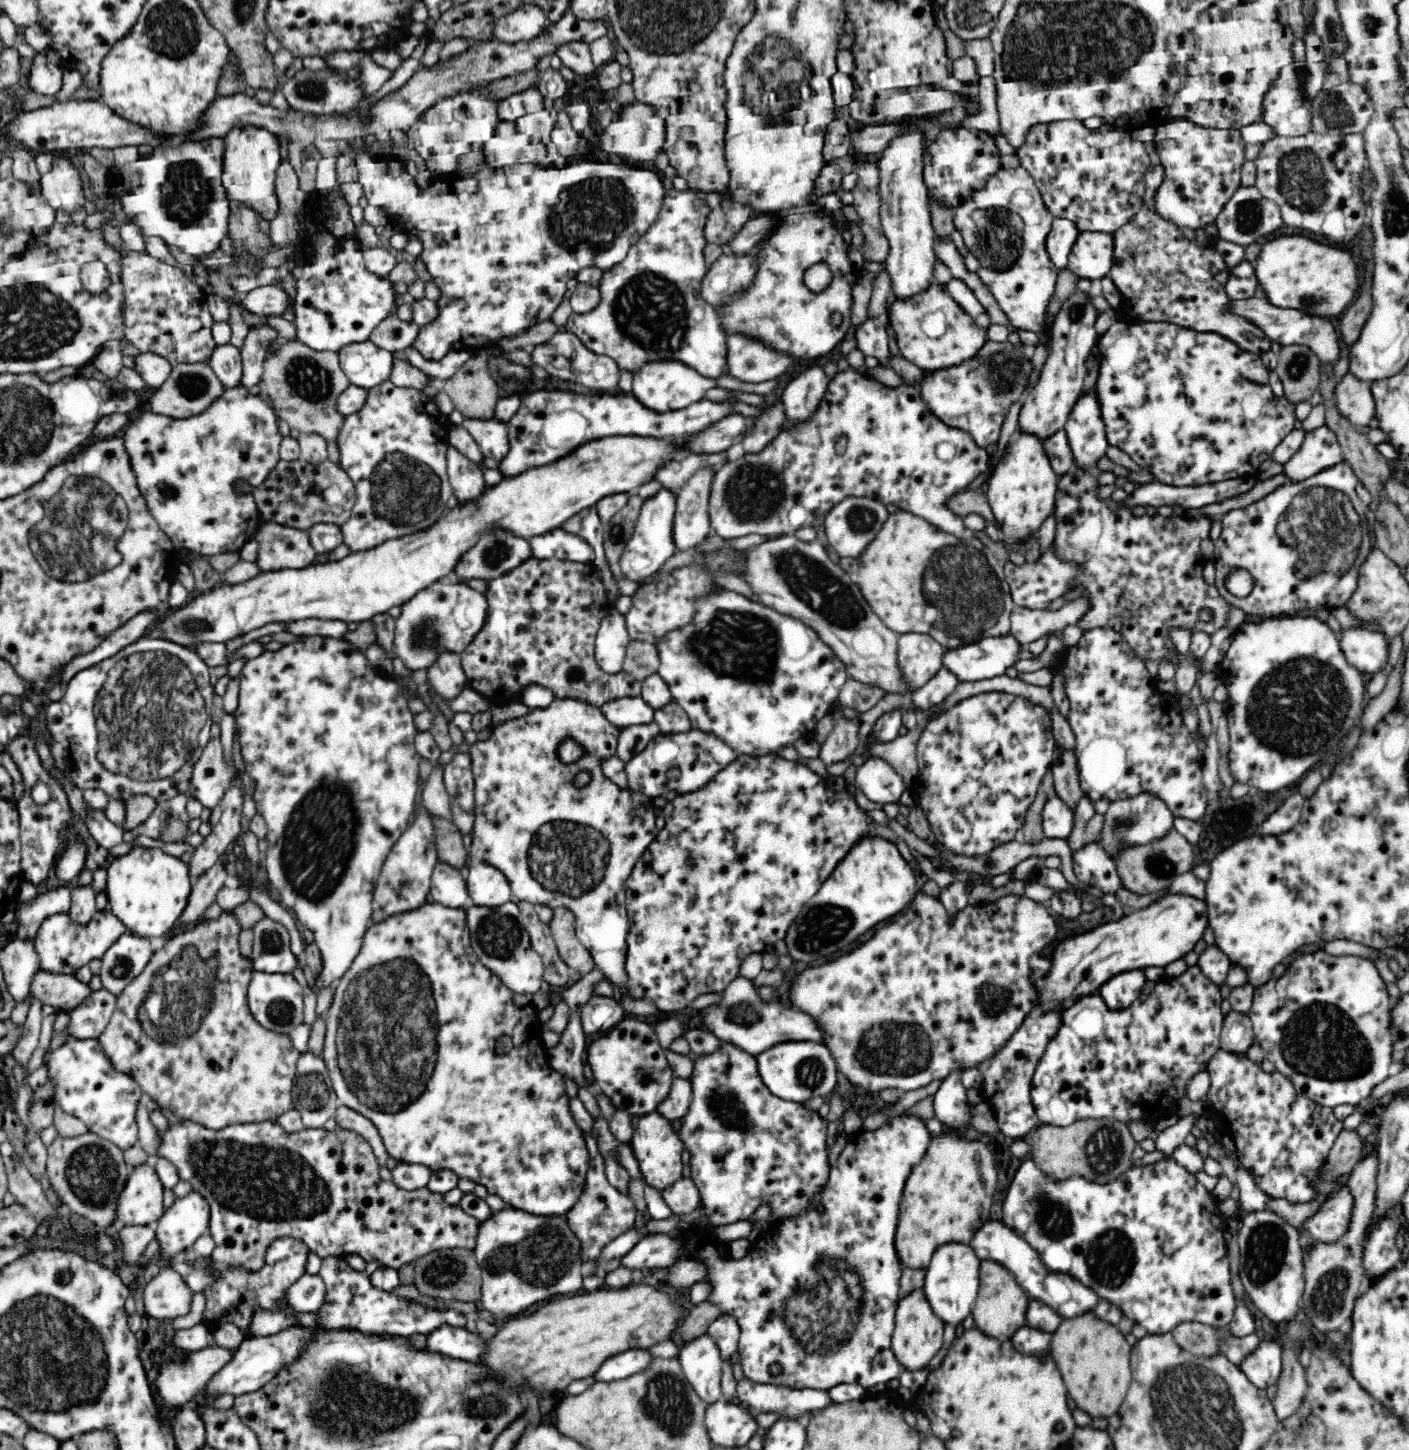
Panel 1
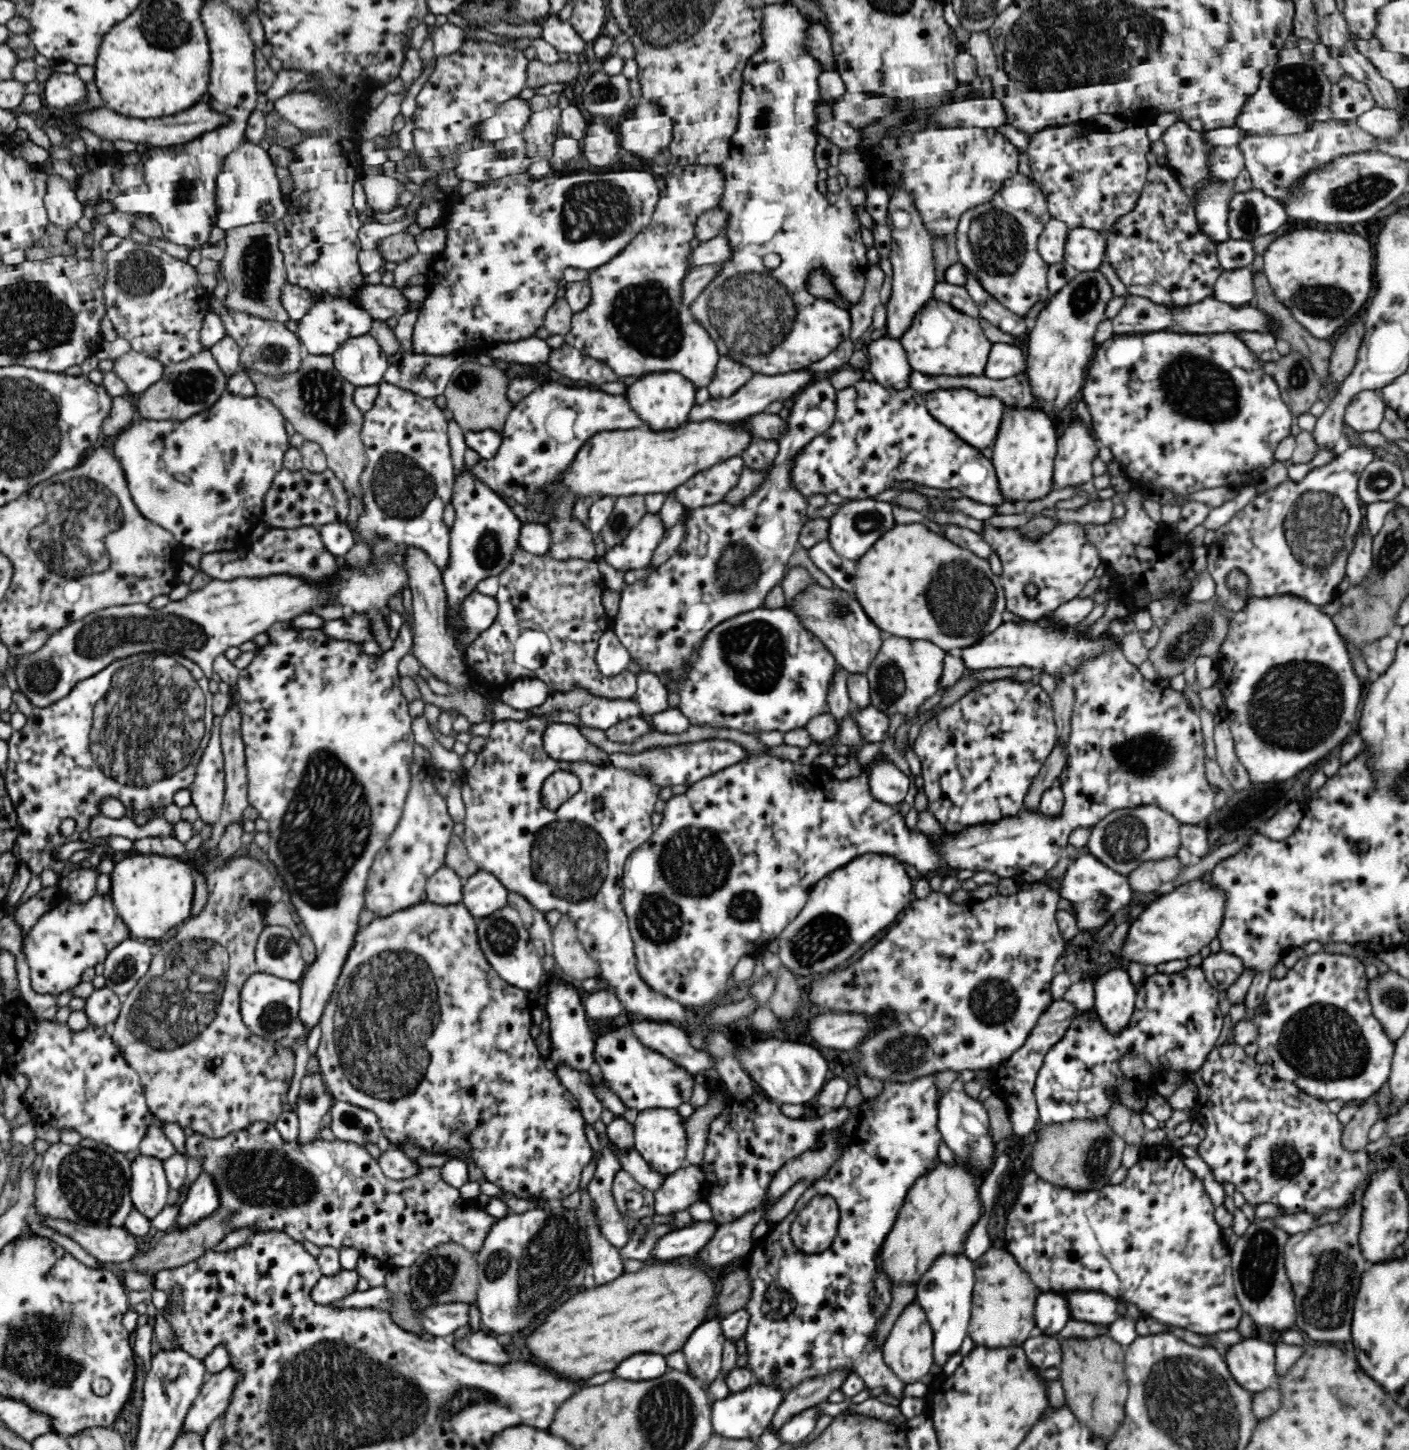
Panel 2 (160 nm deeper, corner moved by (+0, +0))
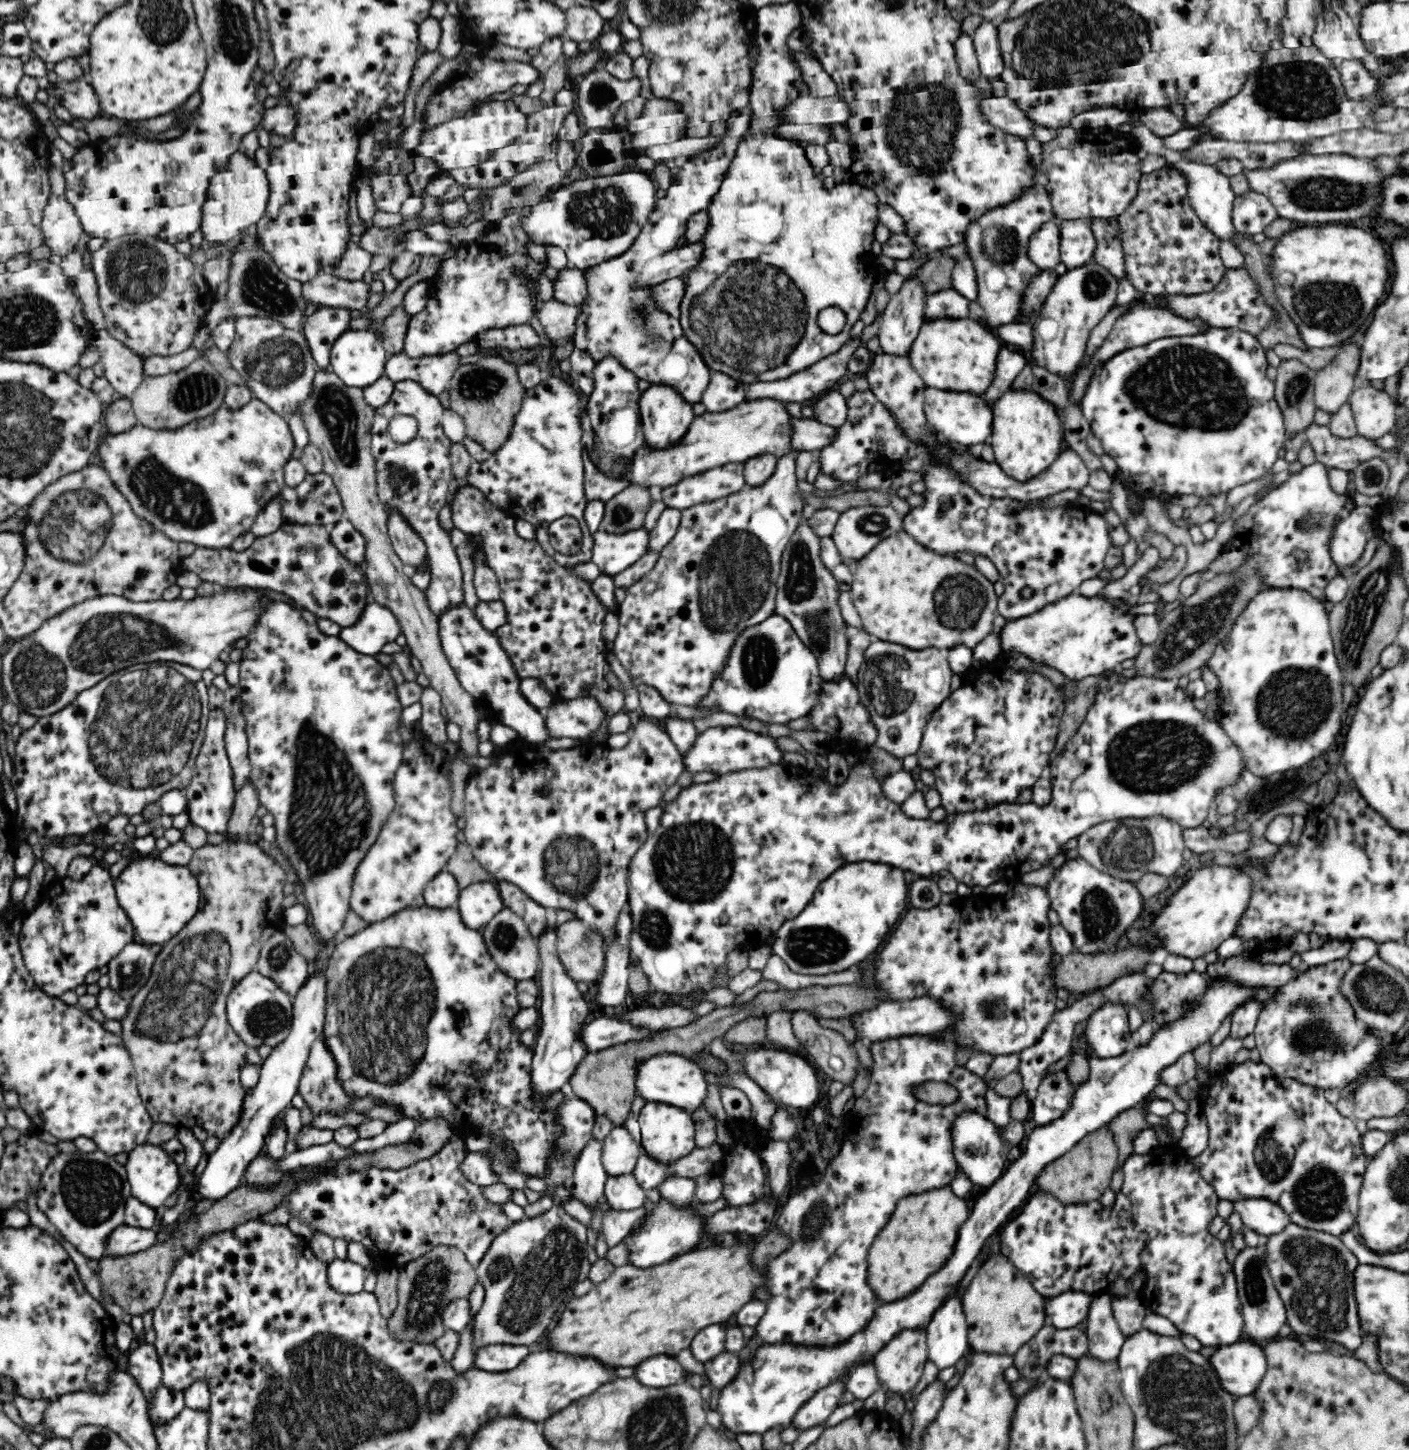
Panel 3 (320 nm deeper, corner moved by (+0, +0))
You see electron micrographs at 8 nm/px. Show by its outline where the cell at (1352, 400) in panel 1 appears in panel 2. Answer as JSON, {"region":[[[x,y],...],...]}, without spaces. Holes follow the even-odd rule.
{"region":[[[1374,390],[1358,392],[1346,407],[1345,424],[1357,432],[1376,432],[1387,407]]]}

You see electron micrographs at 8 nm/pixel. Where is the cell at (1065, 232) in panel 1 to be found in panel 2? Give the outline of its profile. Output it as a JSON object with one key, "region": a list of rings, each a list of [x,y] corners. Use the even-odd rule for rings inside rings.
{"region":[[[1051,219],[1045,225],[1042,235],[1037,240],[1037,250],[1048,265],[1063,262],[1068,234],[1069,229],[1065,222]]]}

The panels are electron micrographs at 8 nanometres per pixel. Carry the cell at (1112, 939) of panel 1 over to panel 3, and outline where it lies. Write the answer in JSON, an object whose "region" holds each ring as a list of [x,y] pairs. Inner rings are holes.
{"region":[[[1206,860],[1204,866],[1179,888],[1160,915],[1156,917],[1151,926],[1154,938],[1160,942],[1161,948],[1164,948],[1167,954],[1176,954],[1191,959],[1203,957],[1208,952],[1216,951],[1224,940],[1235,934],[1244,911],[1249,907],[1252,895],[1252,879],[1243,869],[1243,865],[1218,865]]]}

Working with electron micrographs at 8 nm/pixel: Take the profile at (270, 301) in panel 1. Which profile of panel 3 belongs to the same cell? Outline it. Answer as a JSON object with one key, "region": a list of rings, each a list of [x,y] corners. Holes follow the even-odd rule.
{"region":[[[317,274],[314,279],[304,282],[304,299],[307,304],[321,304],[322,311],[351,310],[358,314],[370,298],[366,282],[347,282],[329,274]]]}

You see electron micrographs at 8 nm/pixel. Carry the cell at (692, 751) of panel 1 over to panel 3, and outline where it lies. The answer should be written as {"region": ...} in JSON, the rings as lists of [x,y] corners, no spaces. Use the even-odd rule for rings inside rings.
{"region":[[[718,726],[708,728],[697,737],[696,744],[683,758],[685,770],[692,773],[711,772],[719,776],[744,770],[764,770],[774,764],[785,764],[784,752],[777,746],[777,740],[770,734],[750,732],[739,726]]]}

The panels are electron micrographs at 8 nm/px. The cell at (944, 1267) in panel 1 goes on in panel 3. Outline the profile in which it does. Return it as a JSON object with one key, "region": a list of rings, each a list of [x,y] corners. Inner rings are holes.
{"region":[[[952,1295],[942,1303],[938,1312],[934,1314],[932,1322],[926,1328],[926,1340],[928,1345],[928,1360],[934,1362],[938,1370],[954,1366],[970,1350],[968,1331],[969,1324],[966,1321],[961,1298]]]}

